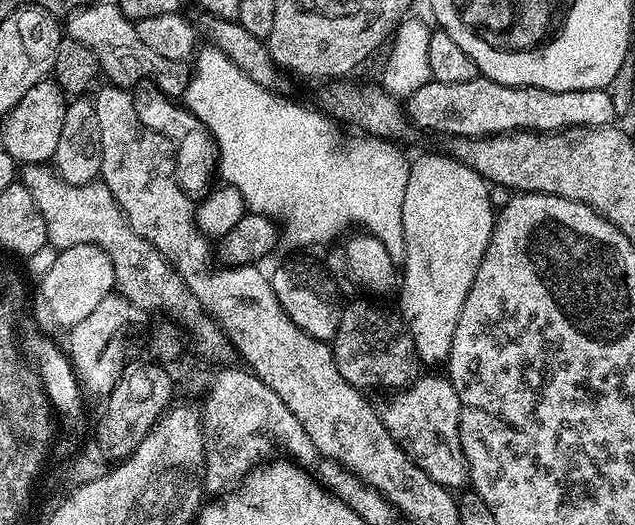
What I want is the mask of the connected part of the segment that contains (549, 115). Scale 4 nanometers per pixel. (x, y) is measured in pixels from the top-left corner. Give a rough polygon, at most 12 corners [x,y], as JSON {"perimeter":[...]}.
{"perimeter":[[434,80],[412,127],[485,138],[616,121],[610,89]]}

